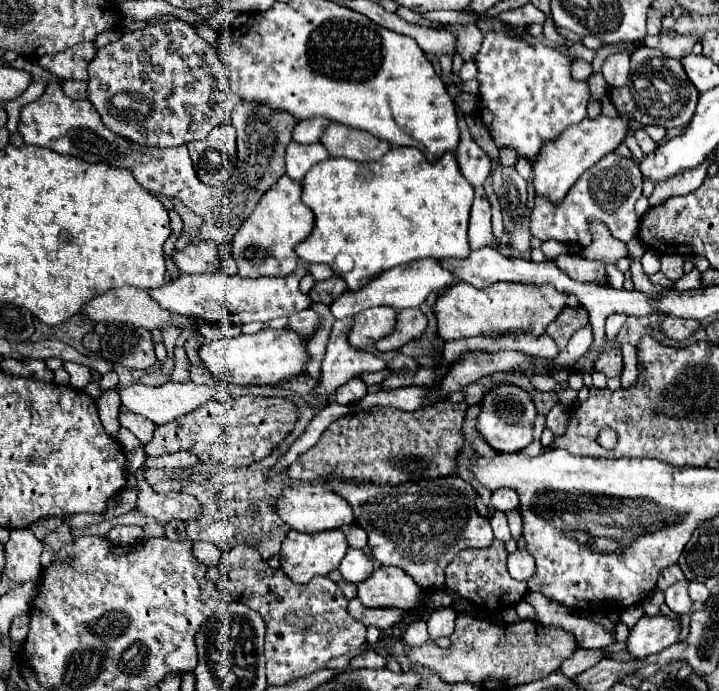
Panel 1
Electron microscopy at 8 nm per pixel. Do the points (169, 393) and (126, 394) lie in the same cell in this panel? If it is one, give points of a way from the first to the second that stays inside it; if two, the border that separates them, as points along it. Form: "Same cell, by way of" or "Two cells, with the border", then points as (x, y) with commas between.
Same cell, by way of (129, 397)

